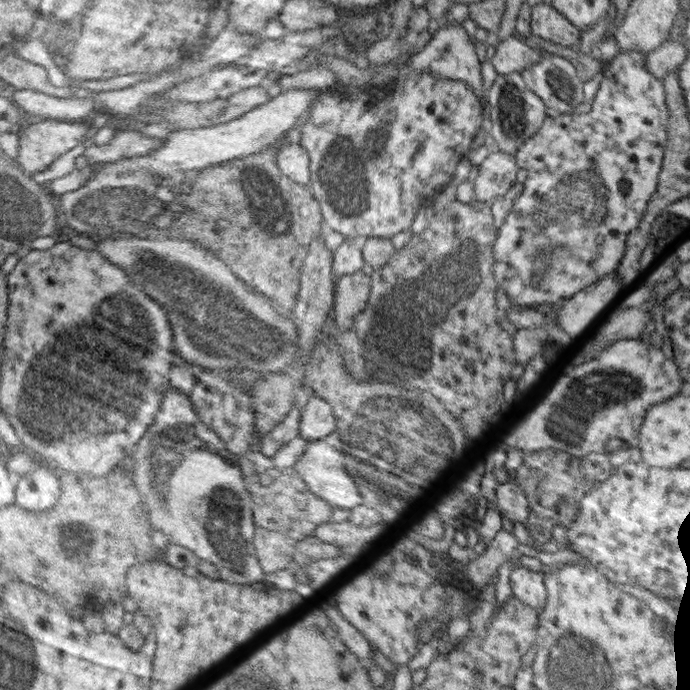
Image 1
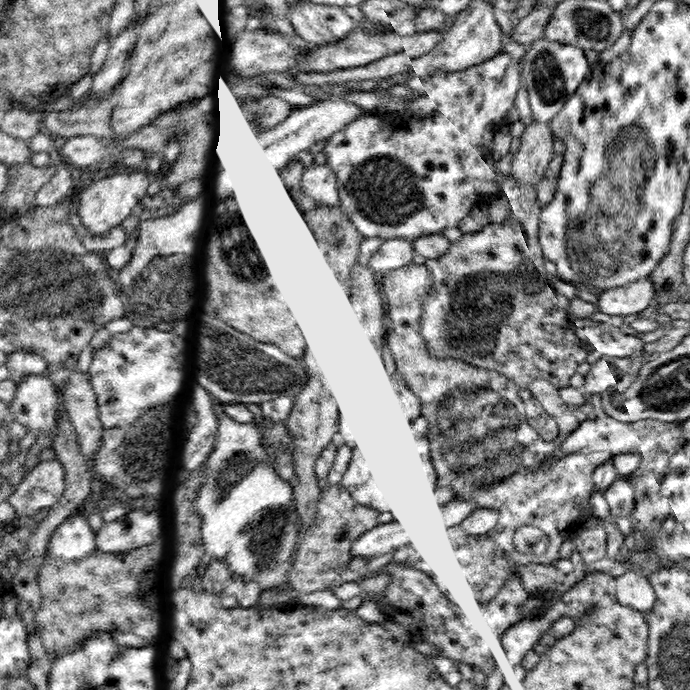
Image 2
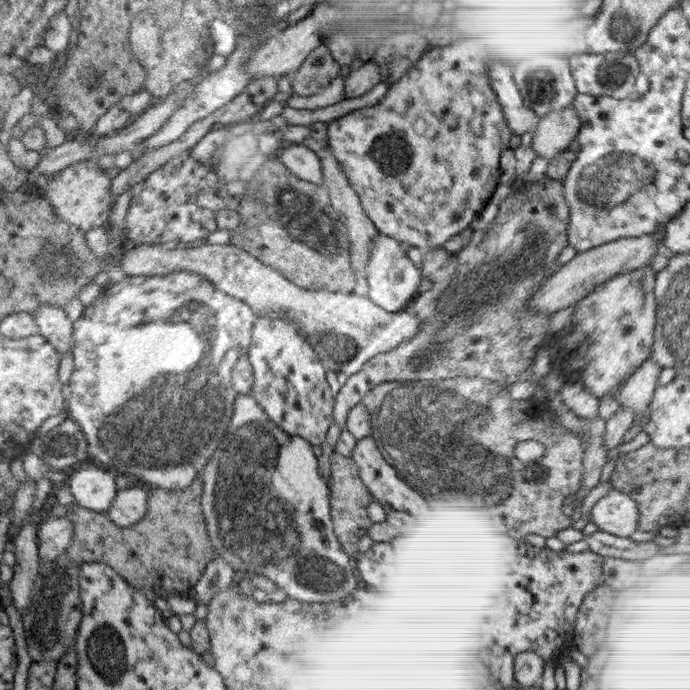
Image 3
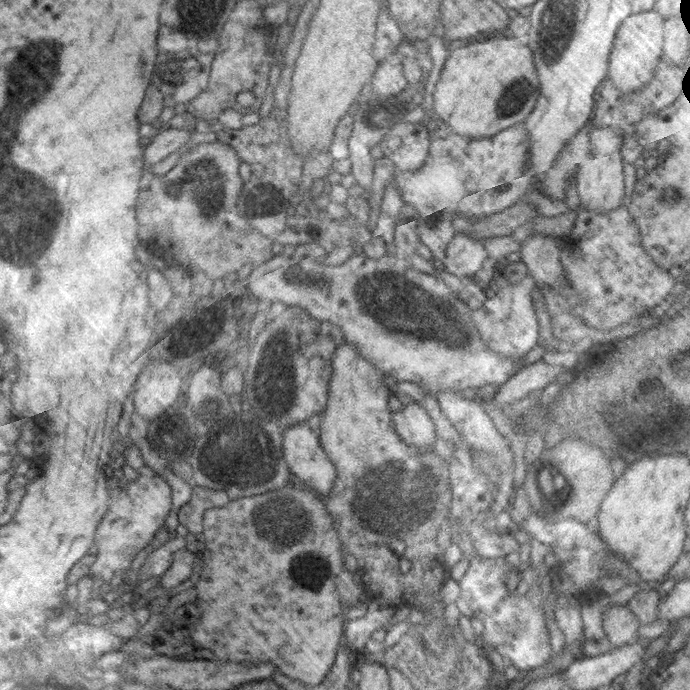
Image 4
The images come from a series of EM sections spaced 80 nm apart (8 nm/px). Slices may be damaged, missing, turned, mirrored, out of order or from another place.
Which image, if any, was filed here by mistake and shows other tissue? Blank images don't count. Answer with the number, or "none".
4

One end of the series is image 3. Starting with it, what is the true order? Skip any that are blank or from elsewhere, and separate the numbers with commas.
3, 1, 2

